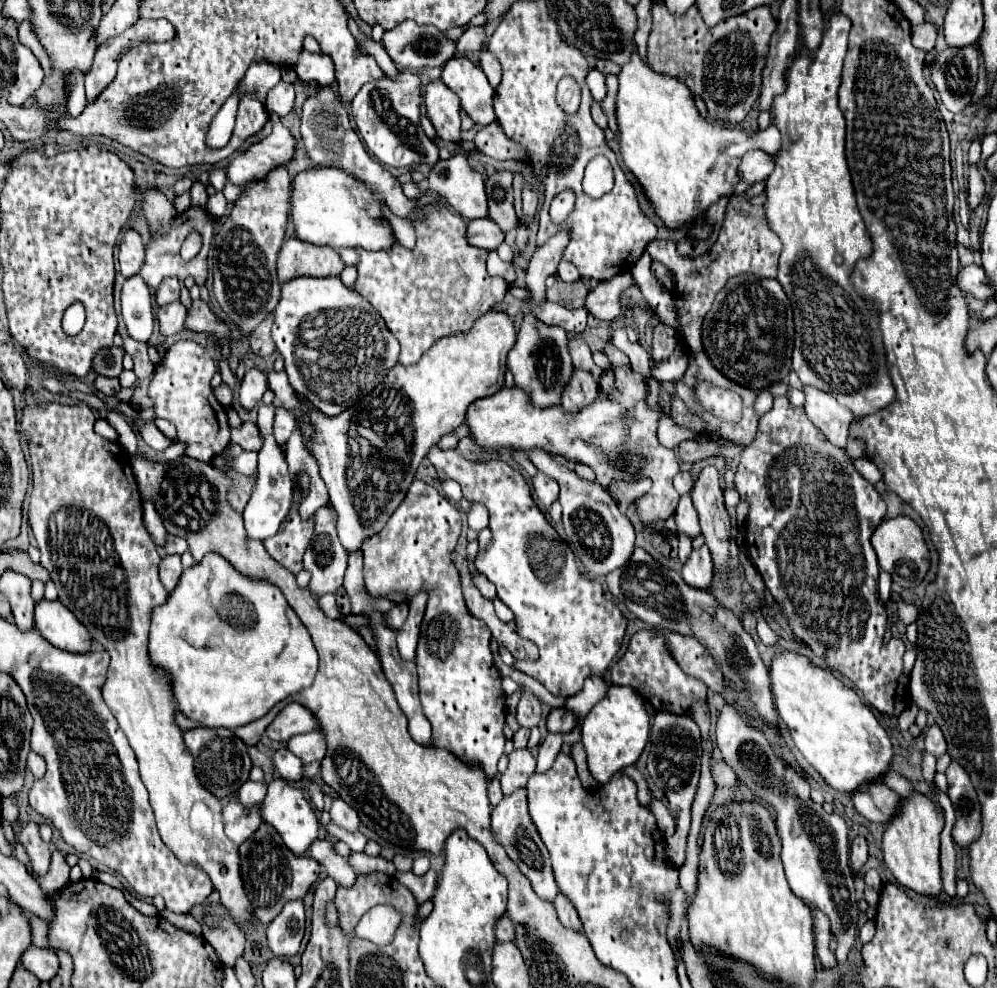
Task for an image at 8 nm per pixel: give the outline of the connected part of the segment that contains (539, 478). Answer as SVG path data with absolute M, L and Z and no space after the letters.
M539 472L533 478L533 488L535 488L535 494L543 506L551 506L559 498L559 484L547 474Z

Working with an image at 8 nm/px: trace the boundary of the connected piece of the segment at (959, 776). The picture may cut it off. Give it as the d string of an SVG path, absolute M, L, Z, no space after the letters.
M951 762L945 774L949 782L947 794L955 808L953 840L959 846L969 846L979 836L979 800L969 774L957 762Z

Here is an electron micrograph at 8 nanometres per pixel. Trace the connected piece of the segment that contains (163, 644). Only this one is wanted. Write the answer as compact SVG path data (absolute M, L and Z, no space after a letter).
M205 554L199 564L193 564L191 568L187 568L181 574L181 580L175 586L175 590L167 596L165 604L153 608L151 632L149 632L149 660L151 660L155 670L161 670L161 672L165 672L169 676L171 692L173 692L173 698L175 698L175 704L177 704L179 712L183 712L189 720L199 722L205 728L237 728L237 726L245 726L245 724L265 716L279 700L287 698L289 694L303 692L305 688L309 688L313 684L313 680L315 680L315 674L317 674L317 650L313 646L313 640L311 640L307 628L301 624L299 616L291 610L291 606L287 606L287 600L283 598L283 594L279 594L277 586L271 586L269 582L255 582L255 580L243 578L219 554Z

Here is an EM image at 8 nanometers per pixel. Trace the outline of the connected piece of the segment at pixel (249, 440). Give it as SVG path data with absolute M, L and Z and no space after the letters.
M243 423L243 428L230 428L230 443L239 444L243 450L255 450L261 446L259 440L259 430L255 423Z

